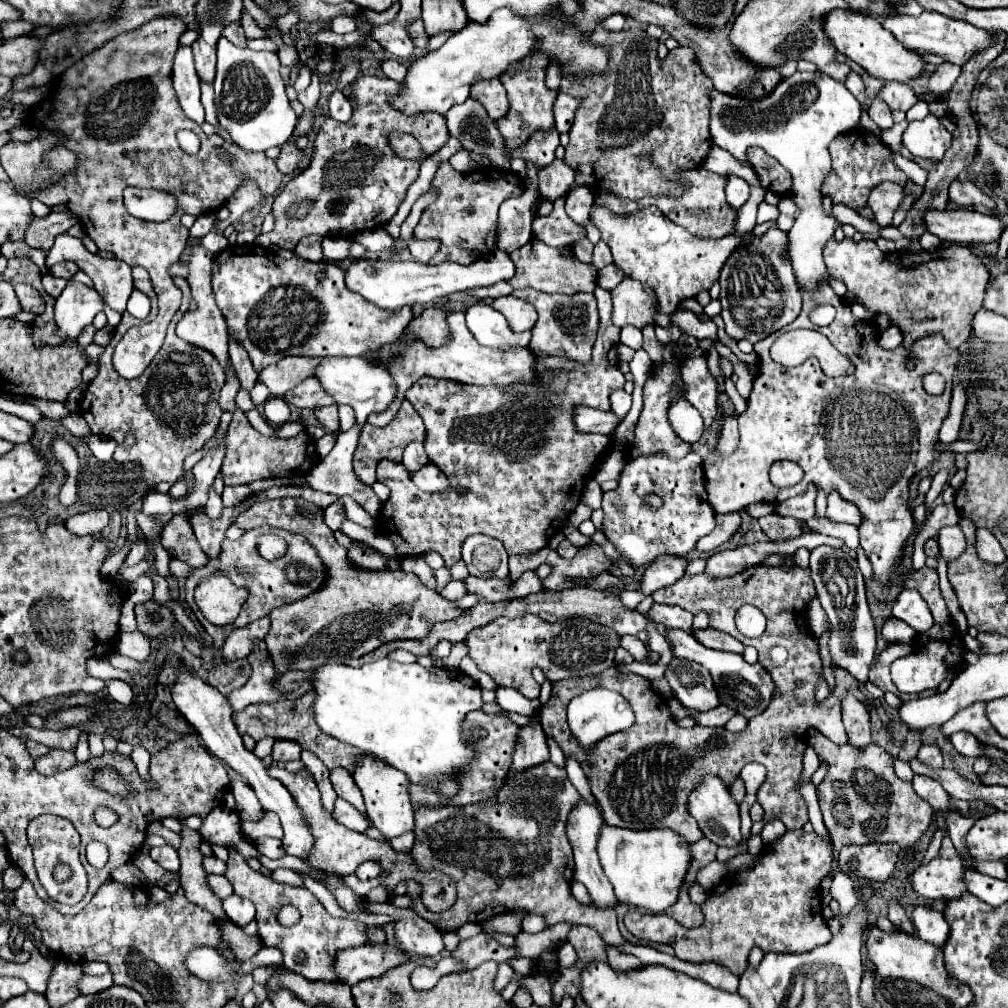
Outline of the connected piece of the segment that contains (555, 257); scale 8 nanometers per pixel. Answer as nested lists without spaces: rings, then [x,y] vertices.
[[[532,237],[526,245],[512,251],[510,257],[516,263],[516,277],[510,281],[514,290],[533,288],[536,291],[546,293],[574,295],[574,293],[580,293],[580,291],[592,293],[596,289],[596,275],[598,275],[596,267],[578,261],[574,257],[572,247],[562,247],[562,253],[560,253],[559,248],[548,247],[545,243]]]

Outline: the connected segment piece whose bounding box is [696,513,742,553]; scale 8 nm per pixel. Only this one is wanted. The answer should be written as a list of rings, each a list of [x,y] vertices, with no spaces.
[[[728,513],[728,515],[716,515],[716,529],[702,537],[696,545],[696,551],[700,553],[708,553],[712,549],[716,549],[718,545],[730,541],[738,531],[740,531],[740,513]]]

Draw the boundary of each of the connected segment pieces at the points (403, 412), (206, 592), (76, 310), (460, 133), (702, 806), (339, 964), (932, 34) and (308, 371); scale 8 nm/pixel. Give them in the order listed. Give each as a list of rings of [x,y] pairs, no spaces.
[[[404,399],[402,407],[398,409],[398,413],[394,415],[394,419],[386,425],[386,427],[374,427],[370,423],[366,423],[362,427],[360,439],[358,439],[358,447],[354,451],[354,471],[356,475],[366,483],[366,485],[374,485],[376,483],[376,465],[382,459],[390,459],[390,461],[402,461],[402,453],[404,447],[410,441],[418,441],[418,439],[426,439],[426,429],[424,423],[420,419],[420,415],[414,411],[414,407]]]
[[[212,575],[196,587],[196,605],[202,615],[214,625],[233,623],[248,597],[248,590],[237,588],[224,579],[224,575]]]
[[[68,283],[54,305],[56,333],[64,341],[78,341],[84,327],[92,323],[96,313],[104,311],[110,325],[118,325],[122,315],[104,305],[96,289],[78,283]]]
[[[468,97],[462,105],[454,105],[446,115],[446,125],[466,151],[486,155],[490,167],[510,169],[510,159],[504,155],[504,141],[494,119],[488,117],[482,103]]]
[[[718,775],[702,777],[702,783],[690,791],[688,813],[698,821],[702,833],[716,845],[736,847],[740,843],[740,807],[730,795],[730,787]]]
[[[364,945],[344,949],[336,957],[336,973],[346,985],[356,985],[364,979],[376,979],[386,975],[390,969],[408,961],[408,955],[398,947],[386,945]]]
[[[924,11],[920,17],[910,17],[910,15],[892,15],[882,23],[894,37],[906,47],[906,49],[916,49],[922,53],[934,53],[944,59],[948,59],[954,65],[964,65],[976,51],[982,51],[986,47],[992,47],[996,43],[996,35],[984,29],[978,29],[974,25],[968,25],[966,21],[960,19],[950,19],[944,17],[936,11]]]
[[[284,357],[282,361],[266,367],[260,373],[260,381],[270,389],[270,393],[284,395],[286,391],[294,389],[294,385],[312,377],[314,375],[314,365],[318,365],[318,361],[322,361],[322,359]]]

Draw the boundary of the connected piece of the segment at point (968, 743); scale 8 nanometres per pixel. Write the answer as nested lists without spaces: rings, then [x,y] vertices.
[[[958,731],[958,733],[954,733],[954,735],[950,737],[950,741],[952,741],[952,745],[956,747],[956,751],[960,751],[960,753],[966,755],[966,757],[988,755],[988,757],[990,757],[992,761],[996,761],[996,763],[1004,761],[1004,757],[1006,757],[1004,751],[1000,751],[1000,749],[996,749],[996,747],[990,747],[990,745],[978,743],[978,739],[976,739],[972,733],[968,733],[968,731]]]

